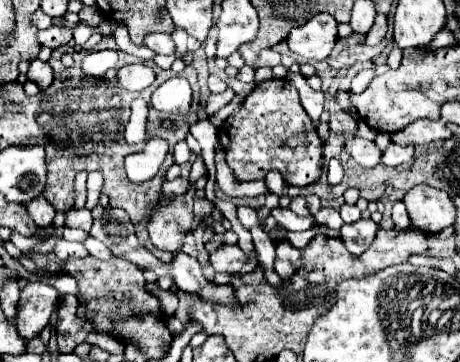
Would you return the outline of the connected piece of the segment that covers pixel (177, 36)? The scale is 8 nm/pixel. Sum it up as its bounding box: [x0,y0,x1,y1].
[172,27,188,57]

